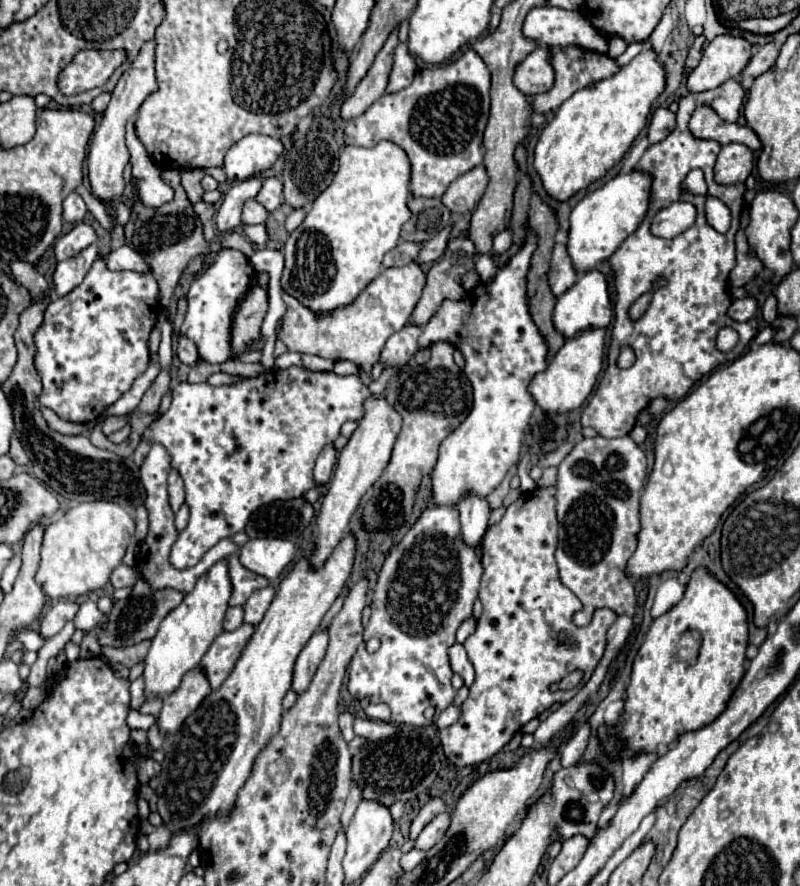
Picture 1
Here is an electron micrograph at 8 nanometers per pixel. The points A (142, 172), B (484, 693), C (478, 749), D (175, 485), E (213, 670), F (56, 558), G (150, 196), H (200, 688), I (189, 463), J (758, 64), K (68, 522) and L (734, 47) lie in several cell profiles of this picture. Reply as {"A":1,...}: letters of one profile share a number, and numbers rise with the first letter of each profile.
{"A":1,"B":2,"C":2,"D":3,"E":4,"F":5,"G":1,"H":6,"I":7,"J":8,"K":5,"L":9}

